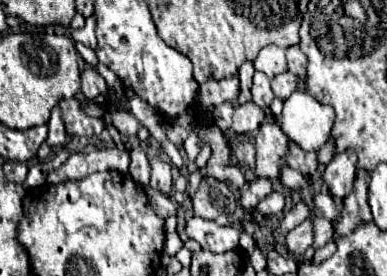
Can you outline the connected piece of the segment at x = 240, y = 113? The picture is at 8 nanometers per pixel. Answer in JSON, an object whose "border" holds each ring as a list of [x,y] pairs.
{"border":[[[253,101],[237,105],[233,115],[233,129],[237,133],[255,133],[263,121],[263,109]]]}

